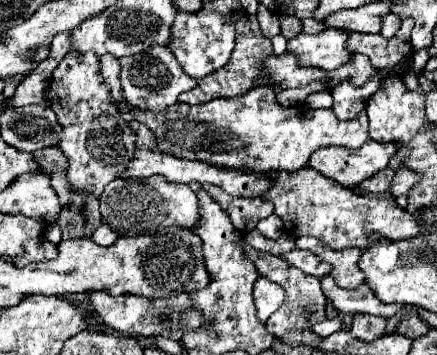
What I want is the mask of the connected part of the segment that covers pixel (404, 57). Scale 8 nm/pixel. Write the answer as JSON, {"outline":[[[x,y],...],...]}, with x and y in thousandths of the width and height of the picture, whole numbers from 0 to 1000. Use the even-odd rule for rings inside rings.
{"outline":[[[927,51],[918,85],[895,113],[858,96],[799,90],[799,135],[808,135],[817,152],[844,158],[858,192],[899,192],[908,180],[936,180],[945,158],[945,135],[936,113],[941,79],[945,79],[945,56]]]}

